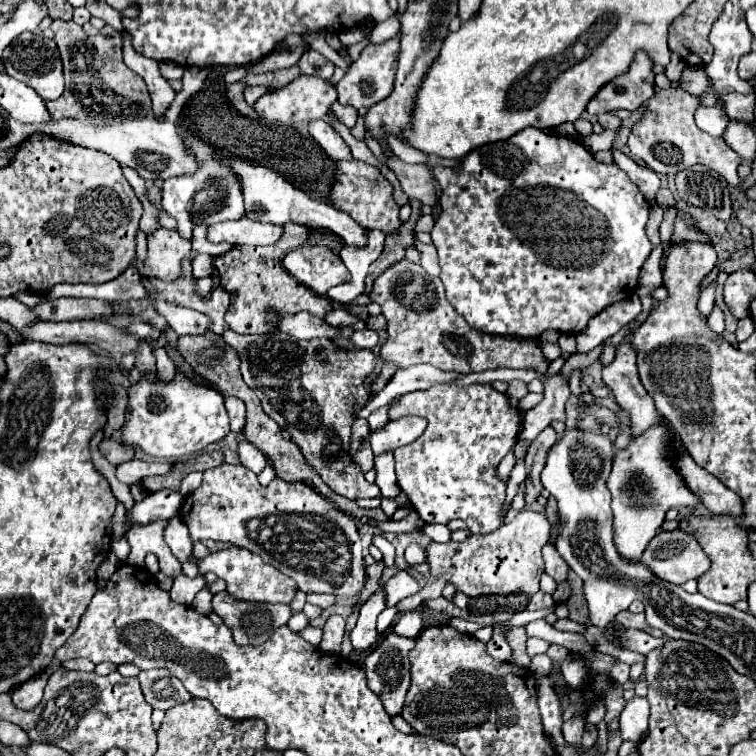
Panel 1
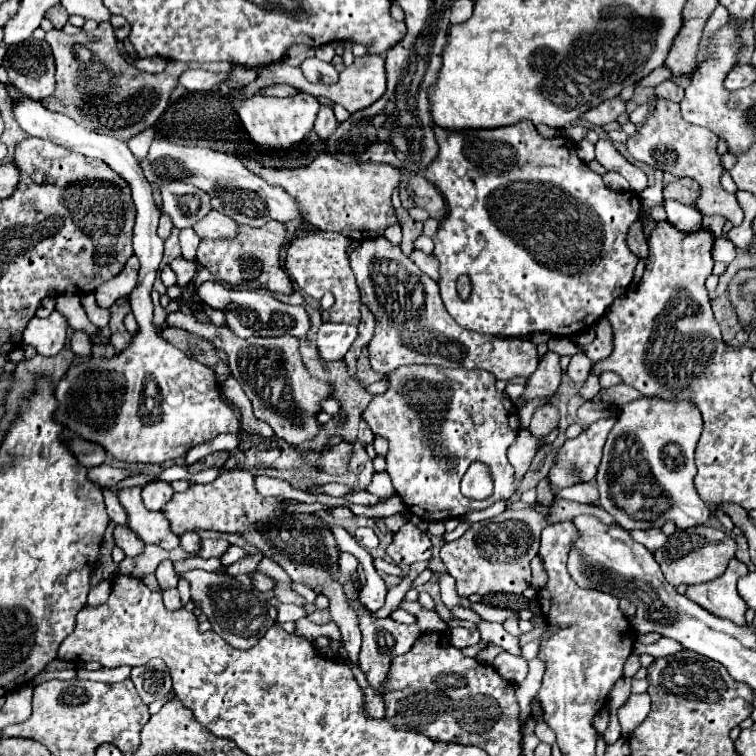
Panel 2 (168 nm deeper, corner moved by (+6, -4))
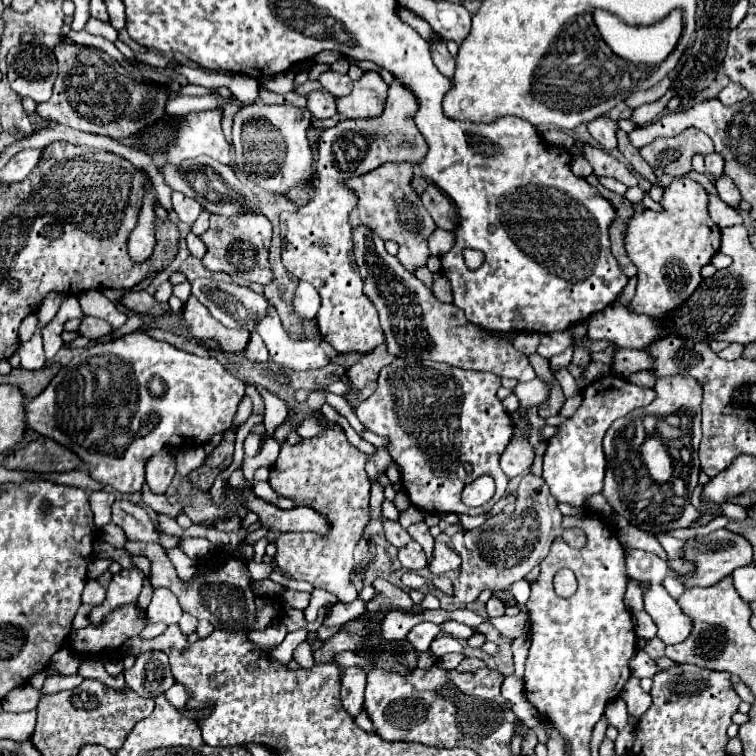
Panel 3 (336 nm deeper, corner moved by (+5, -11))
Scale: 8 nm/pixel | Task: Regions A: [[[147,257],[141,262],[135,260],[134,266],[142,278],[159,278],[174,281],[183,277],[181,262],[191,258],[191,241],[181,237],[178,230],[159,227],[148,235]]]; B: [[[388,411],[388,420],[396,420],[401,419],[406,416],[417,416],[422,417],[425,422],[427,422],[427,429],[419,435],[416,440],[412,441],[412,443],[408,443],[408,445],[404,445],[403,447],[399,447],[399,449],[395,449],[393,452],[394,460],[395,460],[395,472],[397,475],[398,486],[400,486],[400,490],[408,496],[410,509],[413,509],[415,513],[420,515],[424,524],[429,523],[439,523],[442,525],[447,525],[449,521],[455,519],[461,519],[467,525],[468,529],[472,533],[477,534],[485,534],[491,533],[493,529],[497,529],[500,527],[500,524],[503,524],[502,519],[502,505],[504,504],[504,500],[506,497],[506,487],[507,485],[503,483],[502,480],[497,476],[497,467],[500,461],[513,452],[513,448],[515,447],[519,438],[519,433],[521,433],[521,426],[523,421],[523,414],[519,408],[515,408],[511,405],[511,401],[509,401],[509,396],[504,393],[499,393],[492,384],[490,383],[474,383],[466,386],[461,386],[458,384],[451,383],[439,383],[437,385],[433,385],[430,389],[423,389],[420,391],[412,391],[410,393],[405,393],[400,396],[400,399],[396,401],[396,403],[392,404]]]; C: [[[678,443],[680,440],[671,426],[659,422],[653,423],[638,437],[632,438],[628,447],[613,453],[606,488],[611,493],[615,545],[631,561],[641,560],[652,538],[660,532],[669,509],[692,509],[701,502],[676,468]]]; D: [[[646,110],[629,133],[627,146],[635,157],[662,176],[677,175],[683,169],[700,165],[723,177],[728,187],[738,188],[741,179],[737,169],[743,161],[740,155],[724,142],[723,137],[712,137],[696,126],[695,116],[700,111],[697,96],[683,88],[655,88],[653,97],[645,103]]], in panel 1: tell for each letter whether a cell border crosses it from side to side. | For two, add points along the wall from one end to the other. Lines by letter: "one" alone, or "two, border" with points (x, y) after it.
A: one
B: one
C: one
D: one

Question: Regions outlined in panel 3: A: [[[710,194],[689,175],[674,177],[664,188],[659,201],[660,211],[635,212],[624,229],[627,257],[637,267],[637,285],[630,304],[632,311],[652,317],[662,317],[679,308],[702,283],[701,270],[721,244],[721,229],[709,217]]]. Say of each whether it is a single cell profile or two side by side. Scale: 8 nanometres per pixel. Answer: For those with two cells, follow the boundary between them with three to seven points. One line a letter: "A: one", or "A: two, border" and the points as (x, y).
A: one

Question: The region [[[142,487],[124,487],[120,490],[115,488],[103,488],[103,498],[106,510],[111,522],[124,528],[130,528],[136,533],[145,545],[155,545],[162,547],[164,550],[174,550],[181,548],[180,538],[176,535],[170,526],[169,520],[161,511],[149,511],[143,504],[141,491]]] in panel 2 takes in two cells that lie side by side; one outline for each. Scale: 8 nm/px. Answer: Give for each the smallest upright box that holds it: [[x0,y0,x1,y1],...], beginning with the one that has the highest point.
[[117,487,181,550],[103,488,127,528]]

